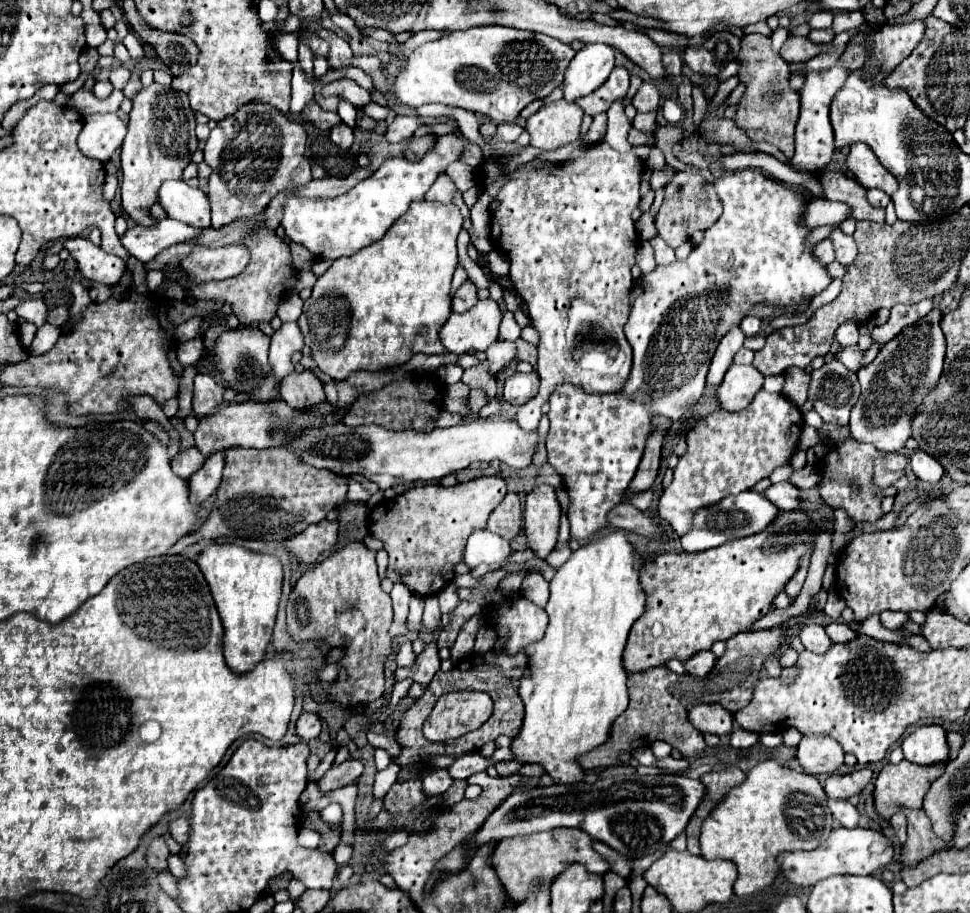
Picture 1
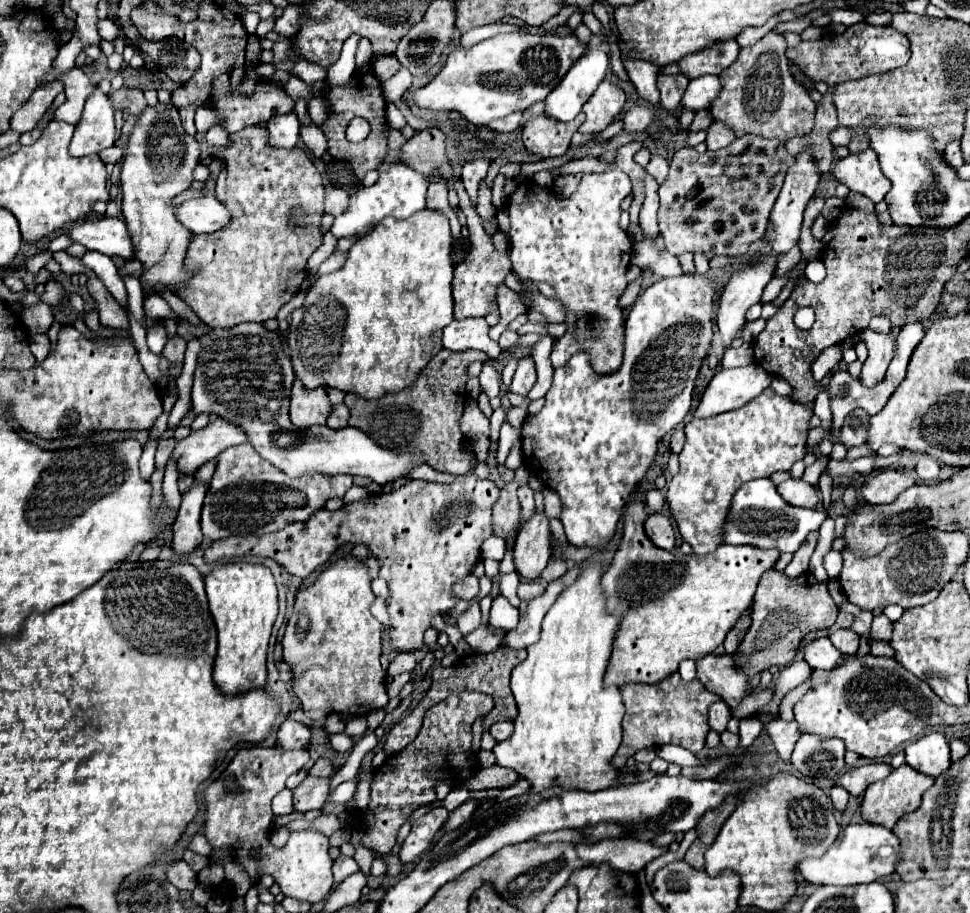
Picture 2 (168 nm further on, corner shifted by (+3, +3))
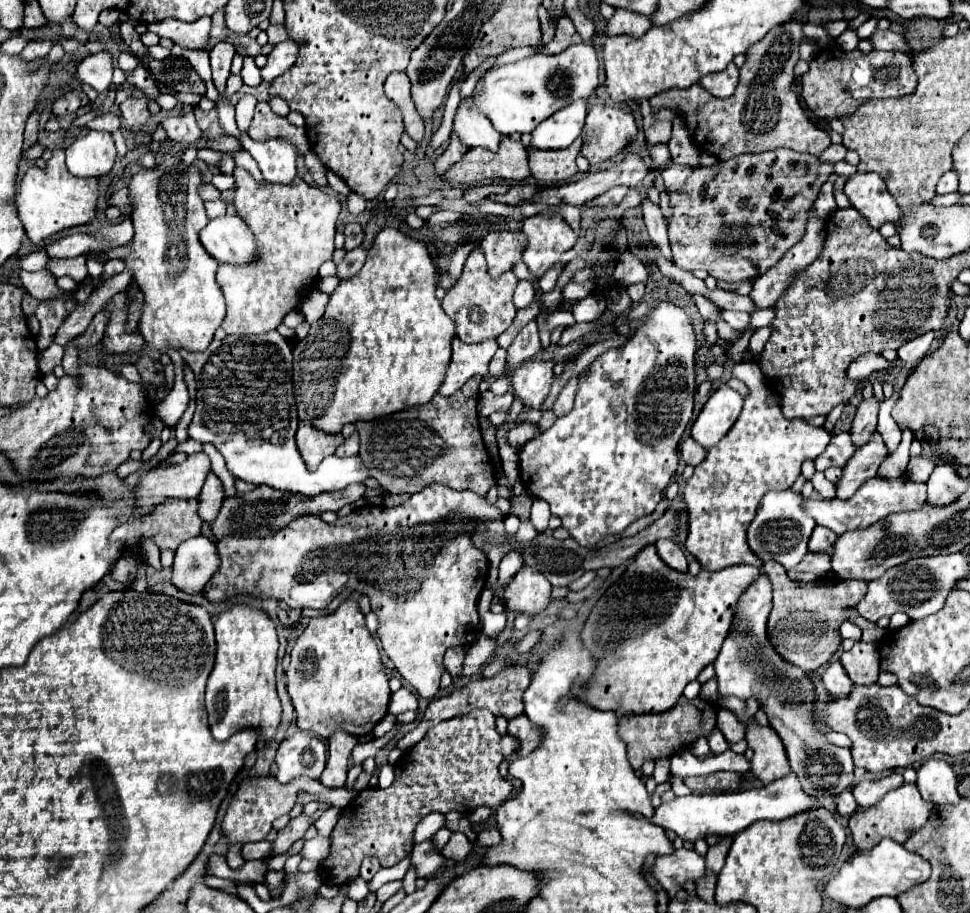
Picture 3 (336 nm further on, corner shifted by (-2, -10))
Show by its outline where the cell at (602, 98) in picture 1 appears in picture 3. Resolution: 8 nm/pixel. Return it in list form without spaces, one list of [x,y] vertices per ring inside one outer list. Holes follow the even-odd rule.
[[[597,103],[587,113],[583,137],[585,143],[581,155],[591,165],[597,165],[617,157],[627,145],[631,145],[637,137],[637,127],[631,113]]]

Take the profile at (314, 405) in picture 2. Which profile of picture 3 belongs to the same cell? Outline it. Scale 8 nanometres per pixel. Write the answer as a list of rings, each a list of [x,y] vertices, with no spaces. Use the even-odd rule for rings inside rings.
[[[299,423],[297,429],[297,449],[307,465],[307,469],[317,469],[319,463],[333,455],[339,445],[343,445],[343,435],[325,435],[307,423]]]

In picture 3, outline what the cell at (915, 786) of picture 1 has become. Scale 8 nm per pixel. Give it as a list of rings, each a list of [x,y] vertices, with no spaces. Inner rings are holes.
[[[903,783],[899,789],[889,791],[877,805],[873,805],[869,809],[863,809],[863,811],[857,811],[849,819],[849,829],[853,833],[853,843],[855,843],[857,851],[873,849],[885,837],[889,837],[897,843],[905,843],[915,831],[919,831],[927,823],[931,811],[933,811],[933,805],[921,799],[921,793],[919,793],[917,785]]]

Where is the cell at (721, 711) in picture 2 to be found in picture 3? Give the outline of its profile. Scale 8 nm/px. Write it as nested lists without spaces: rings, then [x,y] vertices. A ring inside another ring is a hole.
[[[721,709],[717,713],[717,729],[725,735],[725,739],[729,743],[737,743],[741,739],[745,739],[745,727],[743,721],[729,709]]]

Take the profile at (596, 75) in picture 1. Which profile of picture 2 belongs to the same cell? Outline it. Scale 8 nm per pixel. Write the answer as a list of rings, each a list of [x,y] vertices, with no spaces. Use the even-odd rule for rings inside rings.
[[[586,50],[568,70],[564,80],[548,94],[546,114],[556,120],[568,122],[576,118],[582,104],[594,94],[598,84],[604,80],[610,58],[602,50]]]

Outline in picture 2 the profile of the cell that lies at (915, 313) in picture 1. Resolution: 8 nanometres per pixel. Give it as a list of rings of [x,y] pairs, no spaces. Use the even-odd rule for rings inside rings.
[[[866,328],[858,336],[868,346],[868,358],[864,362],[860,382],[866,388],[870,388],[884,378],[884,374],[894,358],[896,332],[876,332],[872,328]]]

